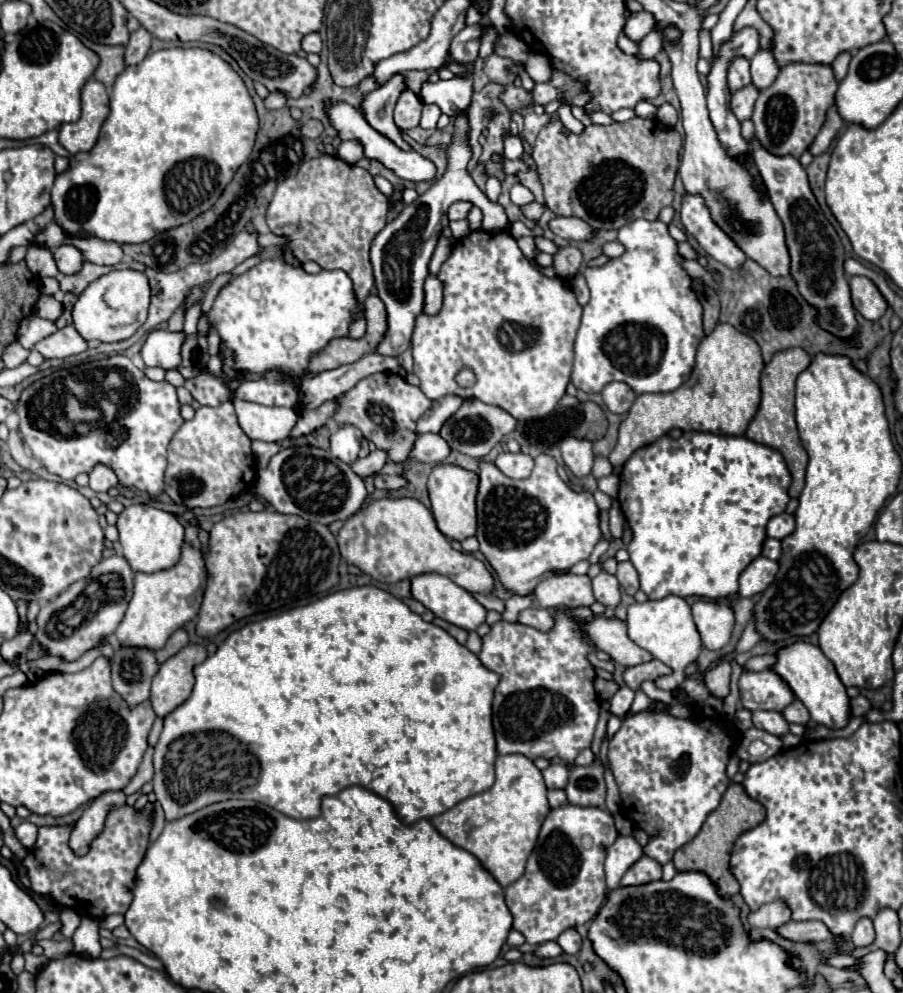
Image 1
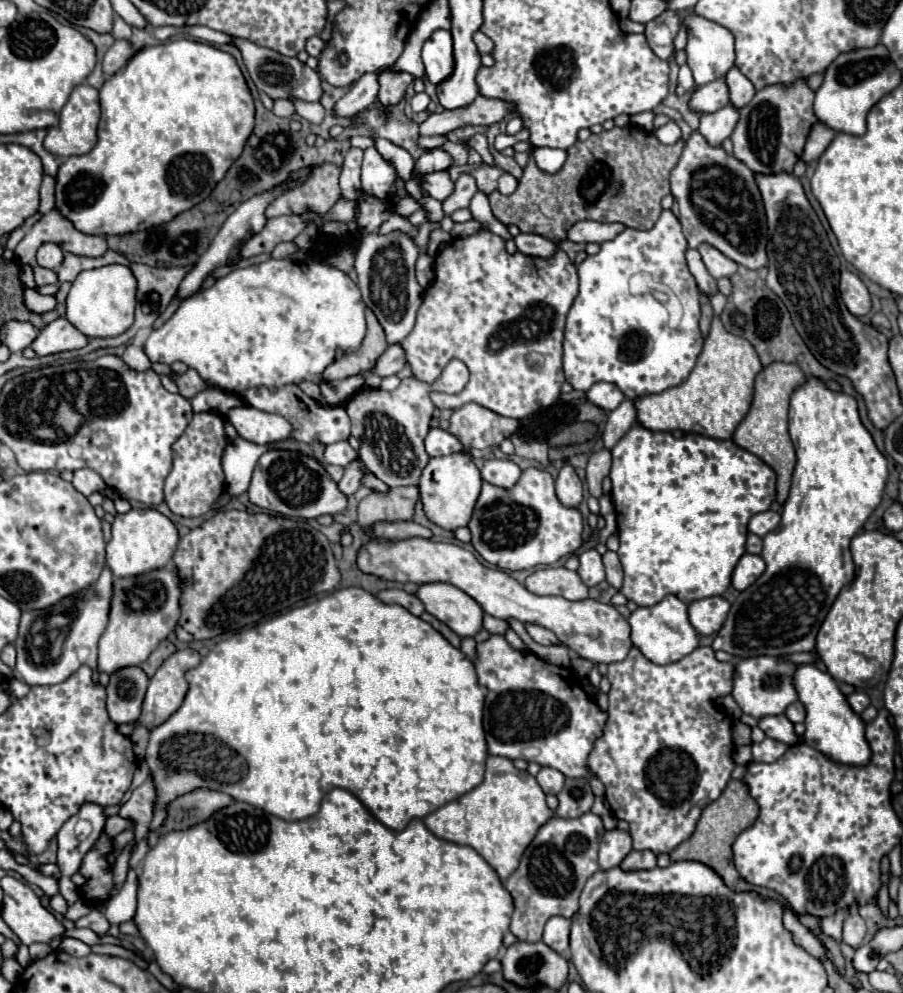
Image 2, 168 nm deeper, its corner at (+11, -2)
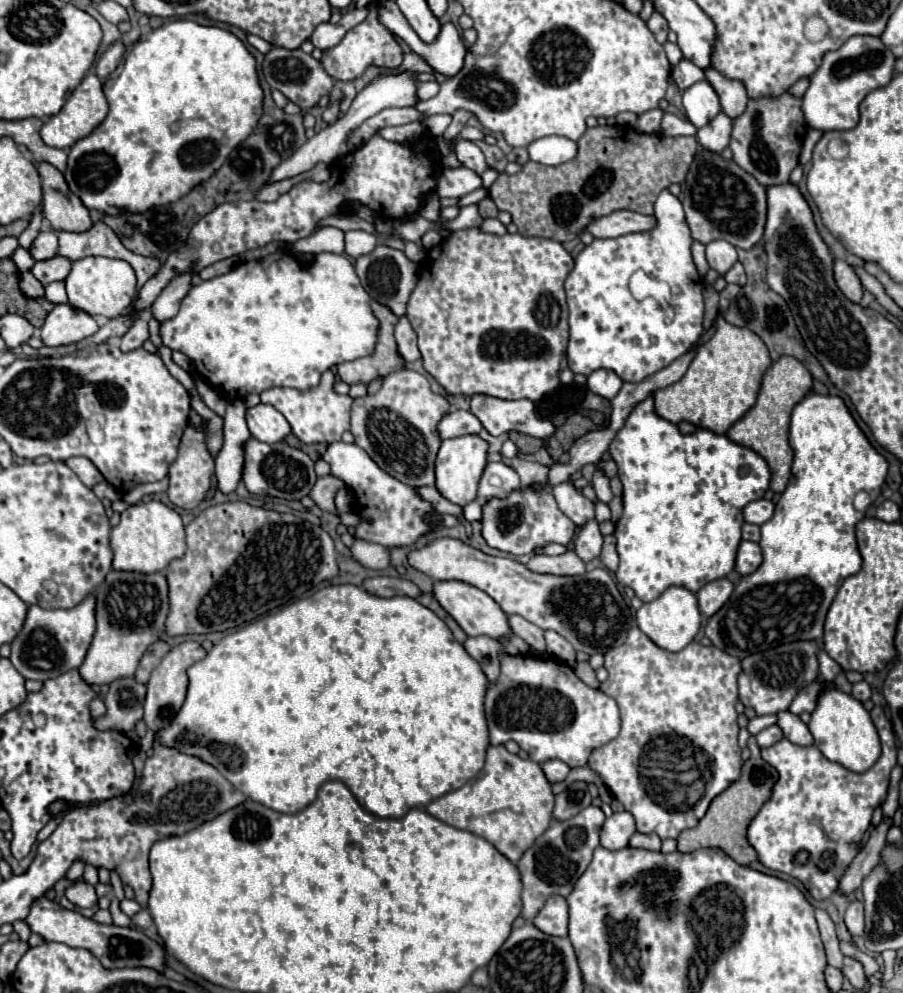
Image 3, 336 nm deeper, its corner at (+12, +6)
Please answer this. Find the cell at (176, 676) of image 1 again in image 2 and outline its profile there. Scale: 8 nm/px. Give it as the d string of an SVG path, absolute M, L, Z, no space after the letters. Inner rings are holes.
M191 648L177 650L171 654L149 680L149 688L143 702L143 712L139 724L145 728L155 728L165 722L183 702L187 694L185 672L197 666L201 660L199 652Z

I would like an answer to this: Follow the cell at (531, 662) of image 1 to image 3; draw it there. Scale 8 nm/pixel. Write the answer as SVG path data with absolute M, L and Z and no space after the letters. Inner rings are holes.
M530 654L502 658L500 678L486 692L486 718L490 744L514 740L534 762L560 758L570 768L586 766L590 752L620 732L618 706L610 696L586 686L570 666Z

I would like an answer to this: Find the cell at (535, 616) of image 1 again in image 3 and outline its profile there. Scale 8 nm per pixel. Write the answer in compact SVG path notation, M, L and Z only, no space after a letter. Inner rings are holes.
M548 630L546 632L546 644L548 644L548 654L558 660L558 662L564 662L568 666L576 666L576 652L572 648L572 644L568 640L564 640L560 634Z

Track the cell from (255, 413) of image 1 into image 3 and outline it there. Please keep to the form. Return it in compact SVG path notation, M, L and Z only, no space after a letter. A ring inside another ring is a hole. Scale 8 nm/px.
M258 404L254 408L248 408L246 420L248 420L250 434L256 440L266 444L282 442L292 430L288 426L288 420L274 406L268 406L268 404Z

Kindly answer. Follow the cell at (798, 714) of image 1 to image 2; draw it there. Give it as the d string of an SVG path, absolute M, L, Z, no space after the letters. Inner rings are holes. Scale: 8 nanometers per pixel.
M793 702L787 710L785 710L785 716L795 724L795 722L803 722L805 720L805 710L801 706L801 702Z

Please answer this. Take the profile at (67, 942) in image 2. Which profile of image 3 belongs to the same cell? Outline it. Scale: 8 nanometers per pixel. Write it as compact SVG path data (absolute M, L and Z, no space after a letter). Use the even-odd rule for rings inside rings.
M40 898L32 904L32 910L26 918L26 924L32 928L32 932L40 934L44 940L62 942L62 944L68 944L72 948L90 950L102 962L102 966L108 970L146 966L146 968L152 968L156 972L164 972L164 968L166 968L166 948L160 946L158 942L154 942L152 938L148 938L142 930L130 928L130 926L120 928L114 924L110 924L110 926L98 924L92 918L86 918L74 910L66 910L48 898Z

